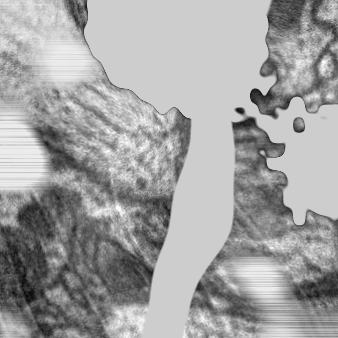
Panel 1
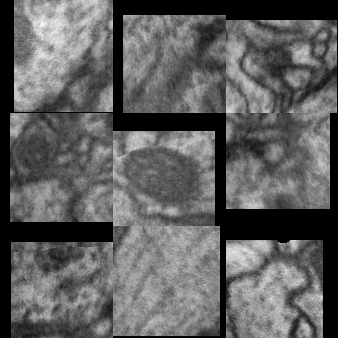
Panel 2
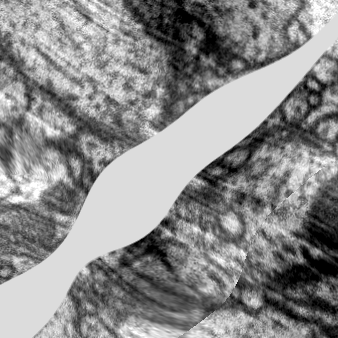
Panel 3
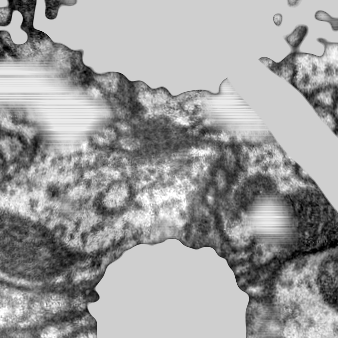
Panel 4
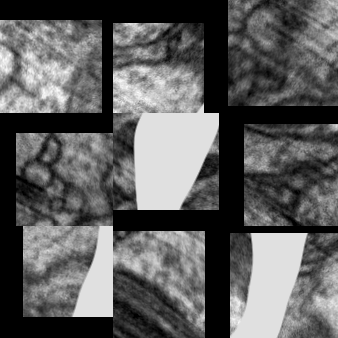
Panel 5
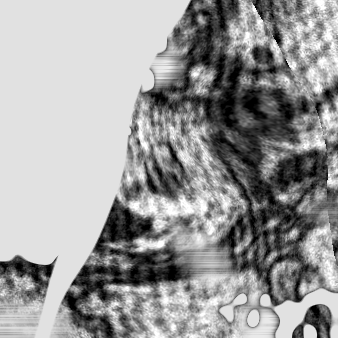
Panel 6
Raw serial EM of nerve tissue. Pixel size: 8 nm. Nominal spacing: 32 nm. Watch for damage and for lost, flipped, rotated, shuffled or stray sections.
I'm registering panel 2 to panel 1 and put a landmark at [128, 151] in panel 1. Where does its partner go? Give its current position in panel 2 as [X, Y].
[157, 38]

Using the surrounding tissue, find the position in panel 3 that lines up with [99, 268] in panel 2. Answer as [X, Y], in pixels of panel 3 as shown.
[215, 265]

